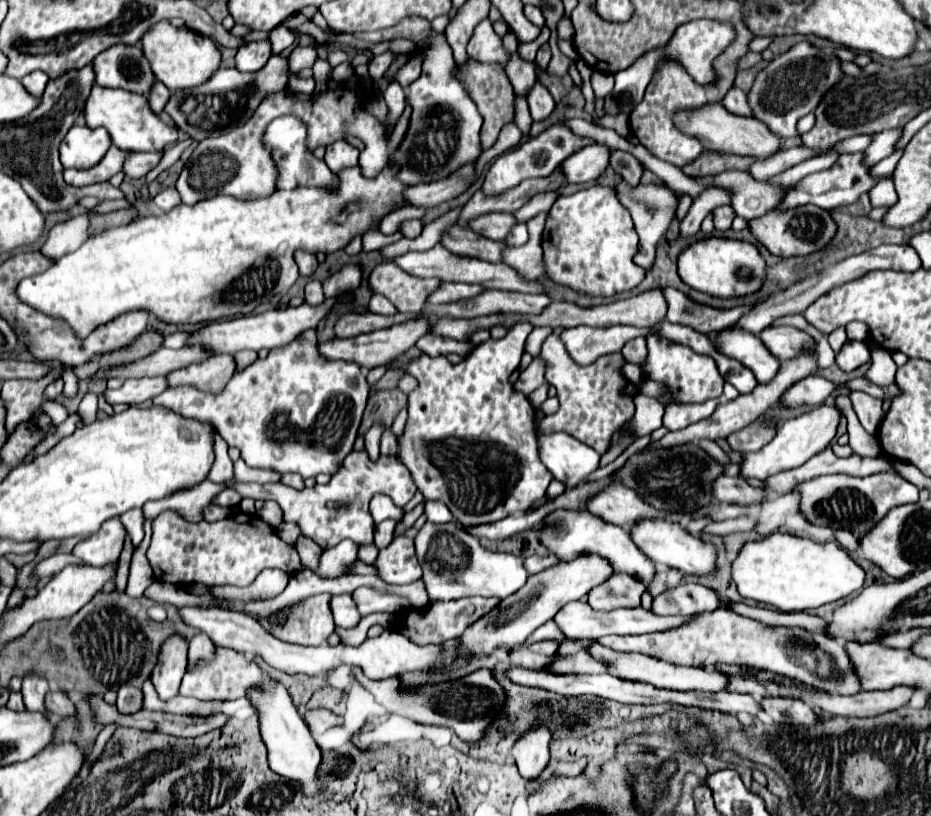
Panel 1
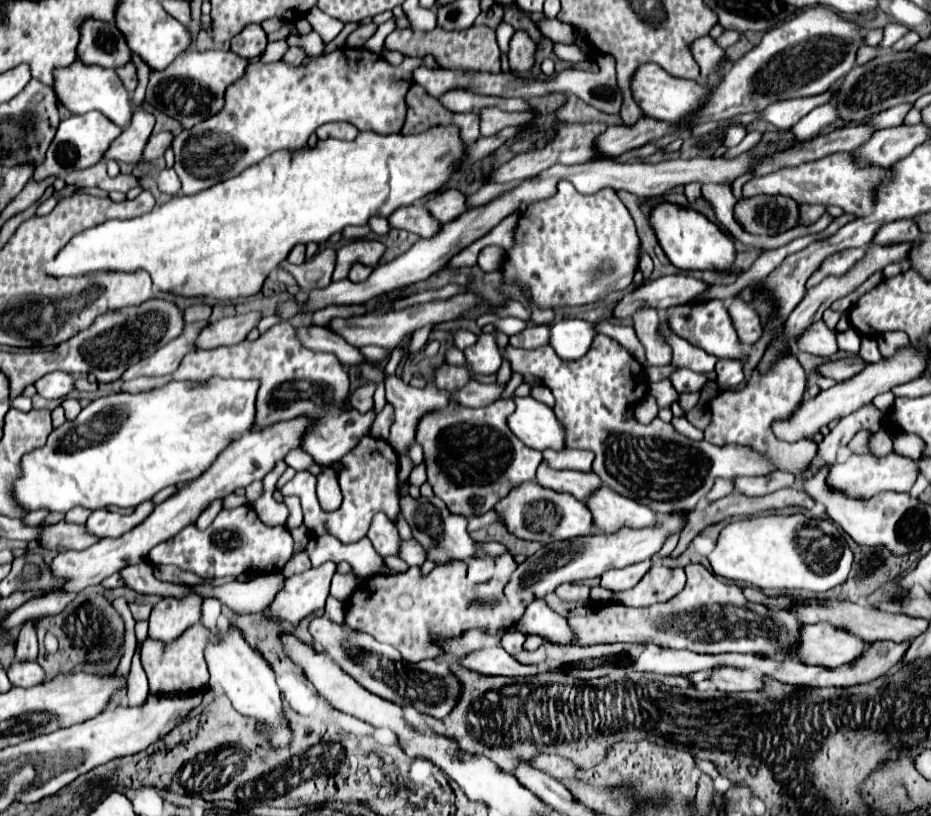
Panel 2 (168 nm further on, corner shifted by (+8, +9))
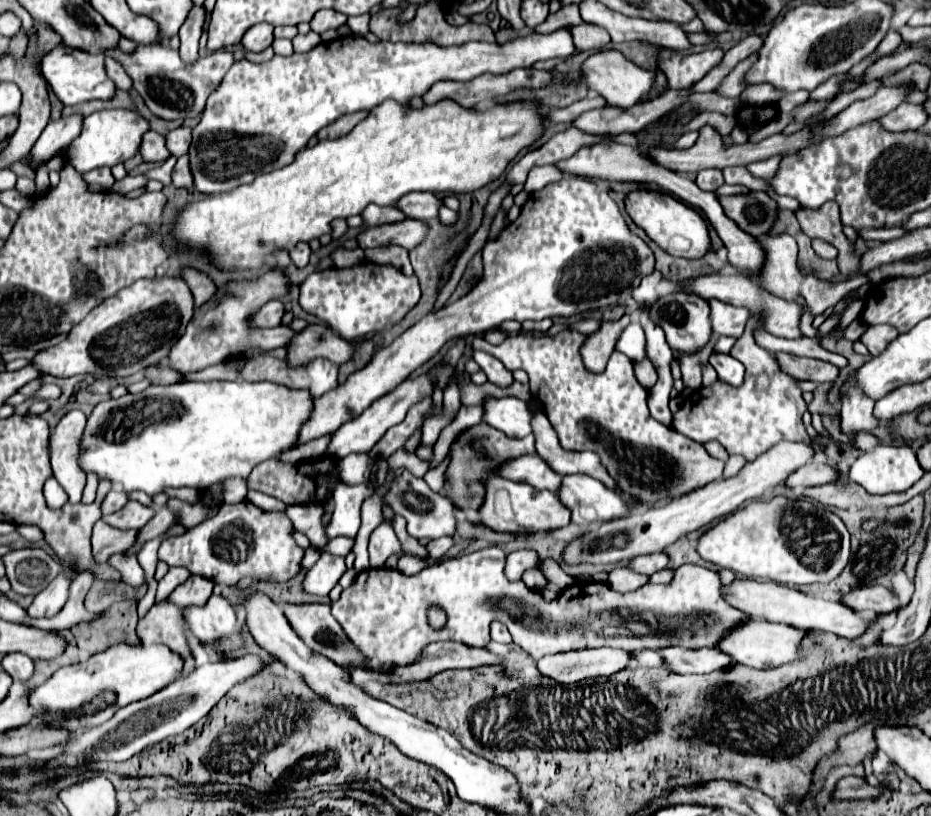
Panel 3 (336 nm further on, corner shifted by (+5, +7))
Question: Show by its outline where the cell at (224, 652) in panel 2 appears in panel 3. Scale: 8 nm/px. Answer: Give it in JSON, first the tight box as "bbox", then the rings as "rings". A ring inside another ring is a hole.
{"bbox":[184,595,244,659],"rings":[[[212,595],[204,607],[186,609],[184,617],[200,643],[216,649],[222,659],[230,659],[228,653],[244,649],[244,637],[236,625],[234,609],[224,597]]]}

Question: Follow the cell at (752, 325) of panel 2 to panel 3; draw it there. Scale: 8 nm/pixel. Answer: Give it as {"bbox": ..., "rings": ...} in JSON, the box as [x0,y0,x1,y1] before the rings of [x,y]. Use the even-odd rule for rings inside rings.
{"bbox":[708,301,746,337],"rings":[[[708,301],[710,303],[710,321],[714,327],[714,333],[726,335],[726,337],[742,337],[744,325],[746,325],[746,309],[744,307],[732,307],[722,301]]]}

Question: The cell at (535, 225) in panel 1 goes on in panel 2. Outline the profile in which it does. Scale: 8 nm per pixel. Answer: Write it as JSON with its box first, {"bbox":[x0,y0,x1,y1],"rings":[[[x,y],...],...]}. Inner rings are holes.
{"bbox":[479,245,503,271],"rings":[[[489,245],[489,247],[481,249],[481,253],[479,253],[479,267],[483,271],[497,271],[501,257],[503,257],[503,249],[497,245]]]}

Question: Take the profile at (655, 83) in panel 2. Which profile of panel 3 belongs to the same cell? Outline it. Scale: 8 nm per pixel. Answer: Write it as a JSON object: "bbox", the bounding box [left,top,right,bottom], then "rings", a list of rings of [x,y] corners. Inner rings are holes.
{"bbox":[582,51,656,107],"rings":[[[602,51],[592,55],[590,59],[586,59],[582,67],[582,75],[588,87],[598,91],[598,95],[602,95],[608,105],[616,105],[616,107],[634,107],[642,103],[644,97],[648,97],[656,85],[656,71],[648,71],[634,65],[618,51]]]}

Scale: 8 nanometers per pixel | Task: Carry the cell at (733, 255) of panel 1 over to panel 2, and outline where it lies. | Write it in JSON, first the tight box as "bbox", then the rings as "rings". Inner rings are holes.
{"bbox":[649,203,735,271],"rings":[[[659,203],[653,207],[649,215],[649,225],[663,247],[669,261],[687,271],[687,269],[719,269],[729,271],[731,263],[735,259],[735,247],[733,241],[705,215],[693,211],[691,207],[681,207],[675,203]]]}

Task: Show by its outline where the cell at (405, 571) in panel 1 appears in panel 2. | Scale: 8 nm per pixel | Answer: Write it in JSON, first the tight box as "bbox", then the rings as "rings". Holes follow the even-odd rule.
{"bbox":[399,539,427,567],"rings":[[[411,539],[411,541],[403,541],[403,543],[401,543],[399,557],[401,557],[403,561],[407,561],[411,567],[413,567],[413,565],[423,565],[425,559],[427,559],[427,551],[425,551],[415,539]]]}

